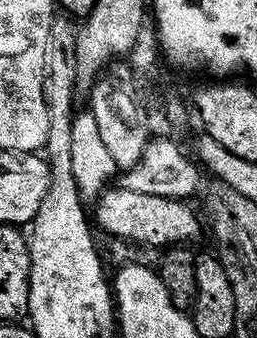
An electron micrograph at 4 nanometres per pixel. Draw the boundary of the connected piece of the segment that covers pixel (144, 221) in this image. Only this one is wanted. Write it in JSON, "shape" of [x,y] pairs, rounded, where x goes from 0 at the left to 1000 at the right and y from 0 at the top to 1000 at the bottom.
{"shape":[[[479,547],[420,556],[366,601],[362,657],[416,692],[529,716],[553,734],[646,734],[755,719],[774,692],[774,645],[739,621],[724,595],[642,580],[564,580],[564,568],[502,568]]]}

